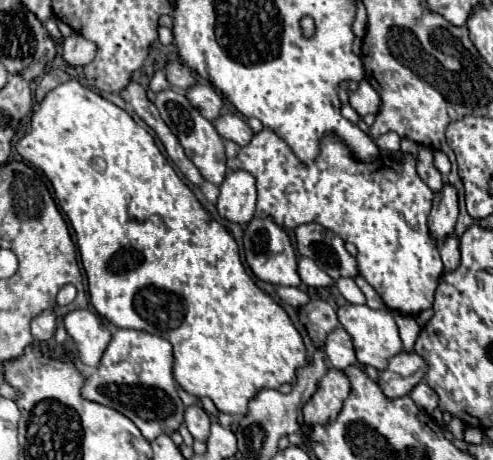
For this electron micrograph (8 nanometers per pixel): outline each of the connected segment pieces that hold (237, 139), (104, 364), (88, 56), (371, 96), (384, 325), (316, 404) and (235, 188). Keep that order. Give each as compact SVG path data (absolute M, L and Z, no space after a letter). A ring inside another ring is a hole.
M221 114L217 120L215 120L215 130L219 132L219 136L223 136L225 140L231 140L239 146L245 146L251 142L253 138L253 132L251 128L247 126L247 122L237 116L237 114Z
M119 328L113 334L97 372L83 382L81 396L127 416L149 442L161 434L171 436L177 432L185 414L185 406L179 398L177 382L173 378L171 344L161 336L139 330Z
M71 34L63 42L63 54L61 56L69 66L87 66L95 58L95 52L97 52L97 48L93 42L85 40L79 34Z
M361 80L359 88L349 96L349 104L359 116L367 116L367 114L375 114L379 110L381 98L373 90L373 86L367 84L367 80Z
M345 304L337 310L337 318L339 318L339 324L345 328L345 332L351 336L357 360L363 364L369 364L377 370L385 370L389 360L403 350L401 338L399 338L399 328L387 310L373 310L369 306Z
M329 368L327 374L321 378L315 394L303 406L303 418L307 426L327 424L337 418L343 408L345 398L349 396L351 384L347 374L337 368Z
M243 170L229 172L221 184L221 194L217 200L219 216L235 224L247 224L255 214L255 202L255 178Z

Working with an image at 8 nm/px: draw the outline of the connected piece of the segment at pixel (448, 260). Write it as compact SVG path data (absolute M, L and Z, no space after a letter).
M449 236L441 246L441 260L443 260L443 274L453 272L459 266L459 240L455 236Z

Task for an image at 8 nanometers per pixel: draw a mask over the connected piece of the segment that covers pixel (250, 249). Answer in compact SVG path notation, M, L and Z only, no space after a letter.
M253 218L245 228L245 258L253 274L269 284L277 286L299 286L301 278L297 274L297 256L291 246L289 236L283 232L281 226L277 226L271 218Z

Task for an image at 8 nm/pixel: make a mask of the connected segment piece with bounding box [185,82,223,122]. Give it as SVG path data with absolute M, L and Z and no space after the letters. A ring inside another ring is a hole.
M193 84L191 88L185 90L185 96L187 100L191 100L191 104L207 118L207 120L215 120L219 114L221 114L221 106L223 106L223 100L219 98L219 94L209 86L209 84Z

